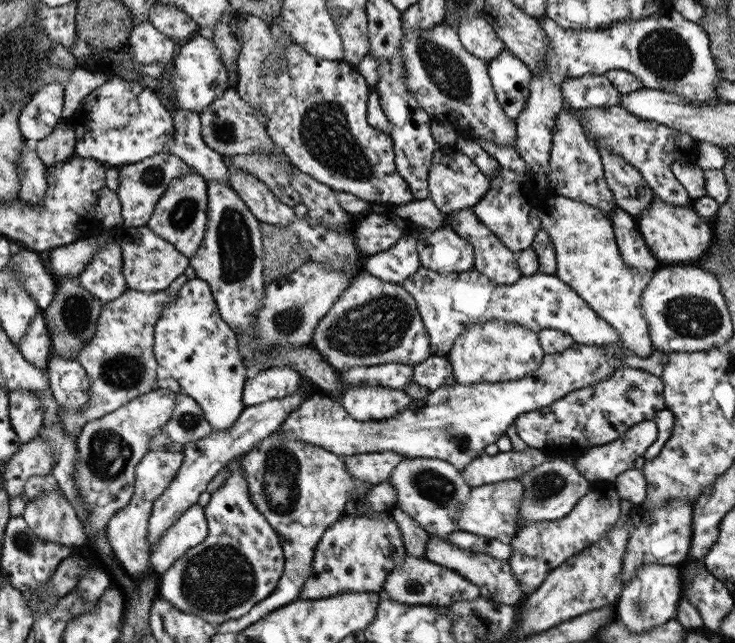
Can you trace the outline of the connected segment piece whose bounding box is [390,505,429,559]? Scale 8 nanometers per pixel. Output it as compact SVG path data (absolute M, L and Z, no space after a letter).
M394 505L390 515L397 522L407 554L424 559L428 533L398 506Z

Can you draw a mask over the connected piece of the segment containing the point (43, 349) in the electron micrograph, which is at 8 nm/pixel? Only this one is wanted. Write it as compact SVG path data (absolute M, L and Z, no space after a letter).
M42 314L32 319L24 338L18 344L27 361L46 372L51 354L51 338Z

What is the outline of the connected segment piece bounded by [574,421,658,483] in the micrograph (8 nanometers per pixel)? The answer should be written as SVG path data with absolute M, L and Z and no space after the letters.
M642 421L630 427L625 434L605 445L586 447L578 459L574 459L578 472L590 482L613 483L619 474L626 470L642 469L647 461L644 453L646 449L657 439L658 429L654 421Z

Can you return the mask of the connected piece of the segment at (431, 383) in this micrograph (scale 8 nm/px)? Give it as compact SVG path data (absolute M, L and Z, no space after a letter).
M432 354L426 360L423 360L421 364L414 365L411 382L433 391L444 386L446 378L453 378L453 376L452 362L449 361L446 355Z

